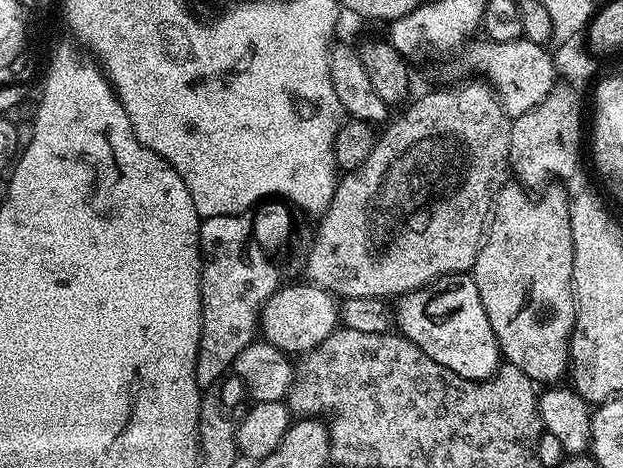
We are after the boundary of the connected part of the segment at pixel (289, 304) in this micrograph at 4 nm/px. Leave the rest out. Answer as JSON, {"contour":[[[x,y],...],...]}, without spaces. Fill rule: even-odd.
{"contour":[[[313,283],[282,285],[265,302],[259,315],[259,330],[264,341],[290,356],[309,353],[333,334],[339,326],[339,304],[336,297]]]}

